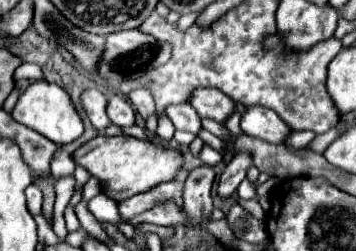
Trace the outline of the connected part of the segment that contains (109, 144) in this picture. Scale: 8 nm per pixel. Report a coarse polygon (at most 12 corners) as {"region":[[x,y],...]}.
{"region":[[97,135],[73,153],[115,201],[183,167],[151,139]]}

